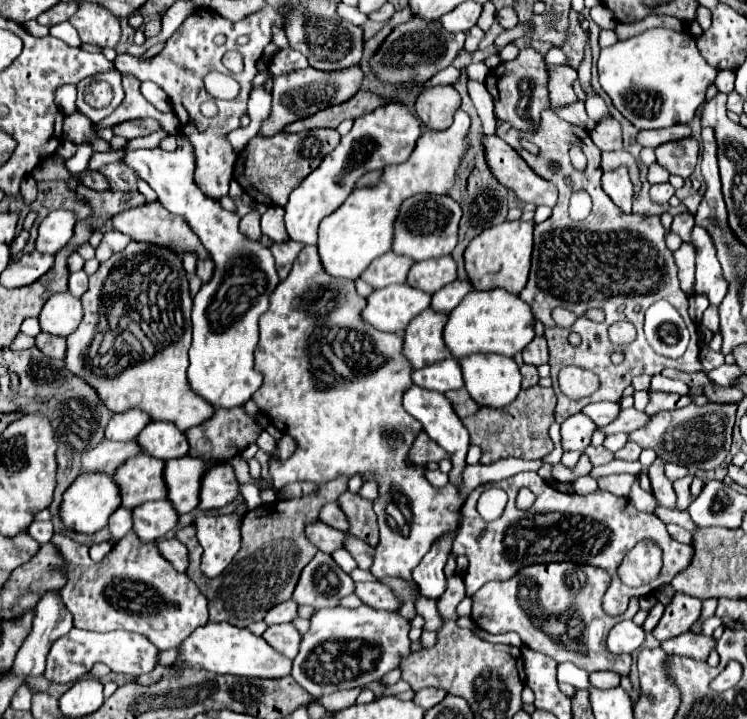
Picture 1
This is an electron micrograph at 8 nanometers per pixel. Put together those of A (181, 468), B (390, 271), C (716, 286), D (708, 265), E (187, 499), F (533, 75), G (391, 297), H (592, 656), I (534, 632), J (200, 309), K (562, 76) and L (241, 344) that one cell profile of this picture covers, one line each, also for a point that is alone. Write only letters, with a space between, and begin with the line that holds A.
A E
B
C D
F
G
H I
J L
K

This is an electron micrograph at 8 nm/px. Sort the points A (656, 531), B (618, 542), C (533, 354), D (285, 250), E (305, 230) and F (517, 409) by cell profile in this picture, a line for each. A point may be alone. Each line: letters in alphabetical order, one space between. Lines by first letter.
A B
C
D
E
F

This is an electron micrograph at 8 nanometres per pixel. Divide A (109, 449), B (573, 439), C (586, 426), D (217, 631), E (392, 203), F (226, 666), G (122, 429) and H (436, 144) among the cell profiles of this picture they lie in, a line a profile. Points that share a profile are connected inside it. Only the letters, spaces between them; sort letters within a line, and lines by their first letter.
A
B C
D F
E H
G

